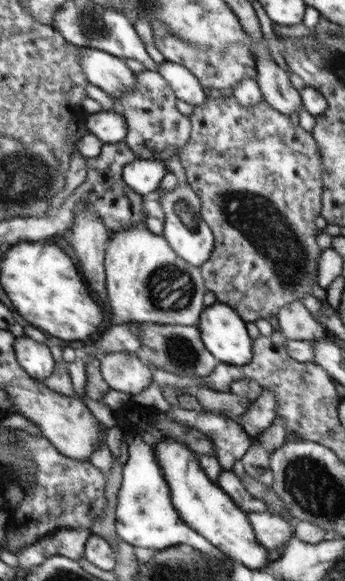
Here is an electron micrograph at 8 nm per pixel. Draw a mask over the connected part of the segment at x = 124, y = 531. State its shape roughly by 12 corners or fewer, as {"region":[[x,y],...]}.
{"region":[[126,435],[118,537],[224,553],[175,511],[153,445]]}

